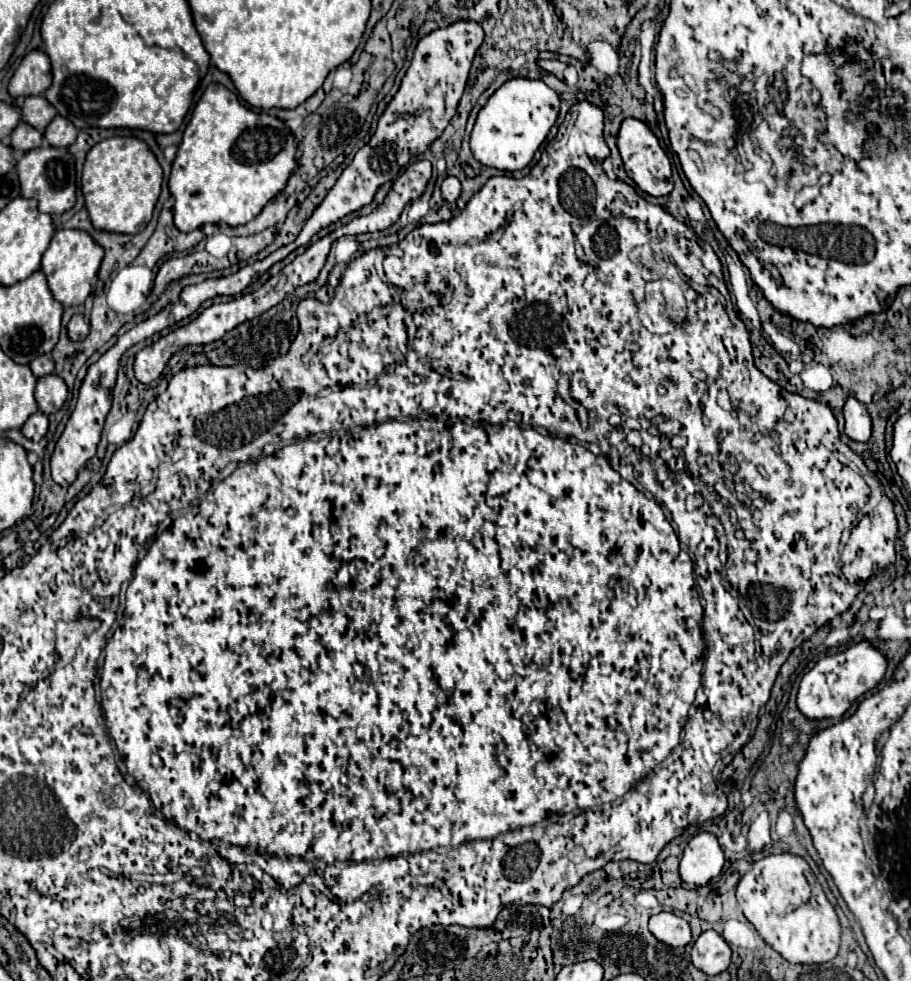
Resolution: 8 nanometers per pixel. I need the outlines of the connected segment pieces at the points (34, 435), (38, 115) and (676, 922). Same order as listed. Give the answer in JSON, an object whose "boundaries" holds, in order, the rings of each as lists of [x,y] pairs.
{"boundaries":[[[[37,411],[37,413],[33,413],[33,417],[29,417],[29,421],[25,421],[25,425],[21,427],[21,433],[31,441],[39,441],[41,437],[45,437],[47,427],[49,427],[47,415]]],[[[27,97],[25,103],[21,105],[21,121],[29,123],[33,129],[43,131],[51,119],[55,117],[55,109],[49,105],[49,101],[45,97]]],[[[657,913],[649,919],[649,931],[671,947],[685,947],[691,941],[689,923],[675,913]]]]}

